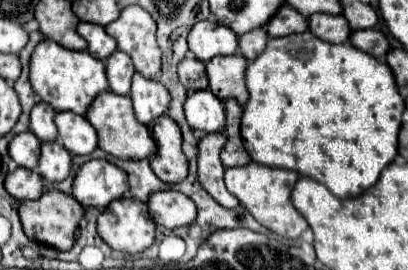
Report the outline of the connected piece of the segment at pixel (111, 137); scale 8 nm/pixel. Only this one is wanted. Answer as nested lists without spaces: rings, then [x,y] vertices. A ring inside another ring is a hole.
[[[106,90],[106,92],[102,92],[102,96],[96,96],[94,104],[90,104],[90,108],[86,110],[84,116],[96,128],[98,148],[102,148],[104,152],[108,152],[120,160],[144,160],[144,158],[154,156],[156,142],[152,140],[148,128],[134,118],[128,96],[120,96],[120,94]]]

